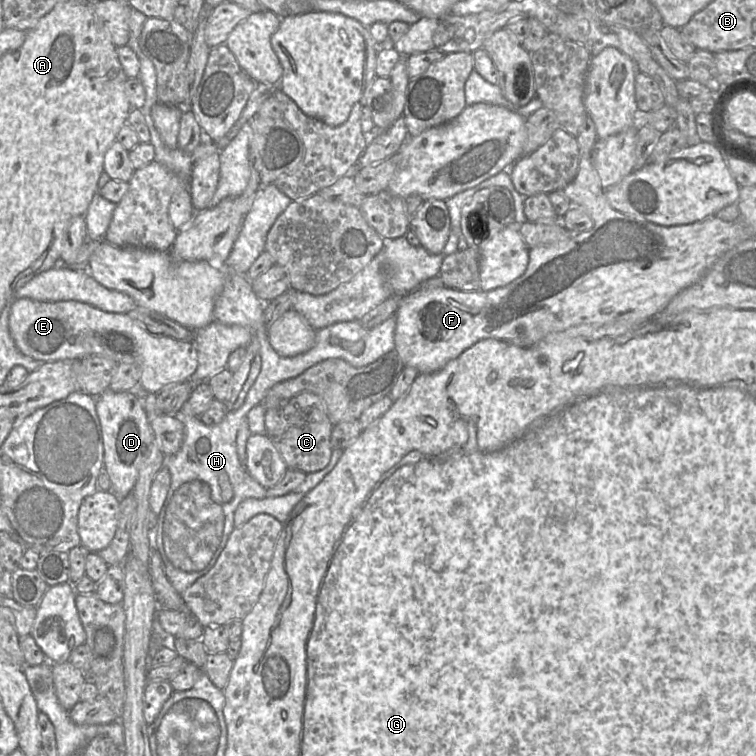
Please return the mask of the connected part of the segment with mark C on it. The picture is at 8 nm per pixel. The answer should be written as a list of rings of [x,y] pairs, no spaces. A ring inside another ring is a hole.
[[[302,392],[280,406],[265,409],[265,435],[267,435],[289,469],[318,472],[328,466],[332,457],[332,424],[320,397],[311,392]]]

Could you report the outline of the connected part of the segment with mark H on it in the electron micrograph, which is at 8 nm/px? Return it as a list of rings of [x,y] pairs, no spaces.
[[[231,394],[230,400],[224,402],[228,411],[223,421],[217,425],[206,425],[198,416],[187,413],[176,416],[183,424],[184,439],[180,449],[174,455],[166,457],[165,467],[170,474],[171,483],[162,509],[157,514],[156,524],[148,532],[151,547],[160,555],[164,572],[179,595],[216,563],[229,535],[235,529],[233,519],[237,506],[247,498],[267,497],[267,489],[247,473],[239,460],[236,438],[239,427],[246,421],[246,415],[242,418],[240,408],[233,409],[235,401]]]

